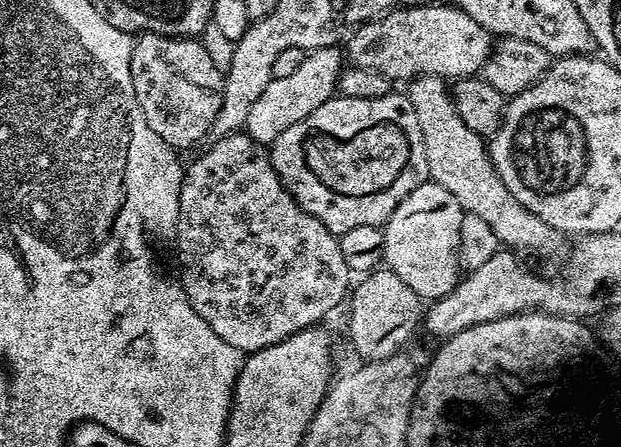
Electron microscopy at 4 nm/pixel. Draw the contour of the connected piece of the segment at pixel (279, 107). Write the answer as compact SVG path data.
M338 48L310 50L304 56L301 67L297 67L297 71L285 75L285 79L272 77L265 91L257 95L257 103L249 107L249 117L245 126L246 133L260 145L270 146L271 142L277 139L277 135L285 131L285 127L293 127L293 123L305 119L305 115L317 111L321 103L336 96L339 74L344 68L345 57Z

